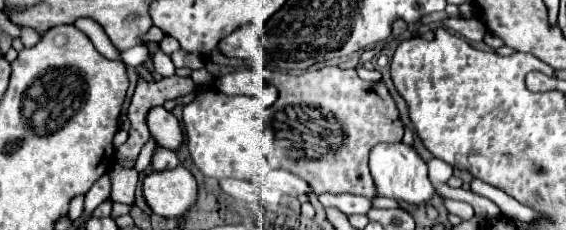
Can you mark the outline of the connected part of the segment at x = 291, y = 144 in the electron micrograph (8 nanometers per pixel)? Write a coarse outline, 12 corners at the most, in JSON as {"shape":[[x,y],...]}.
{"shape":[[354,69],[264,71],[274,163],[374,199],[368,153],[404,127]]}

